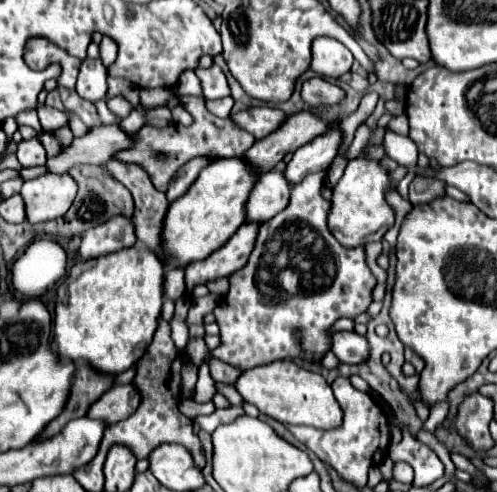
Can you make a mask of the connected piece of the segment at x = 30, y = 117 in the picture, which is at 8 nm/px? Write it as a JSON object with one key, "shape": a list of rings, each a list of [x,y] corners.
{"shape":[[[26,110],[26,112],[18,114],[16,116],[16,122],[18,122],[18,126],[30,126],[30,128],[34,128],[38,132],[42,130],[42,126],[38,122],[38,116],[36,116],[36,110]]]}

